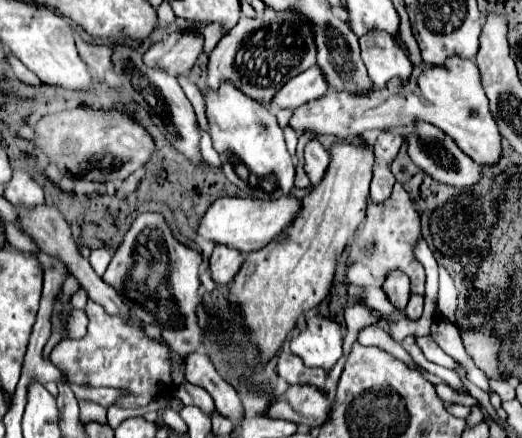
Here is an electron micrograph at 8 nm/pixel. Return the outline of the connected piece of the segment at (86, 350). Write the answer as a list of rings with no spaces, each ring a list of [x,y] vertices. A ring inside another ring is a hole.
[[[87,301],[87,333],[83,339],[61,339],[49,359],[51,363],[75,385],[87,387],[113,387],[127,389],[131,393],[115,401],[117,407],[133,409],[145,407],[161,391],[167,393],[173,389],[173,369],[169,347],[157,339],[145,335],[141,325],[131,323],[129,317],[109,315],[99,303]]]

